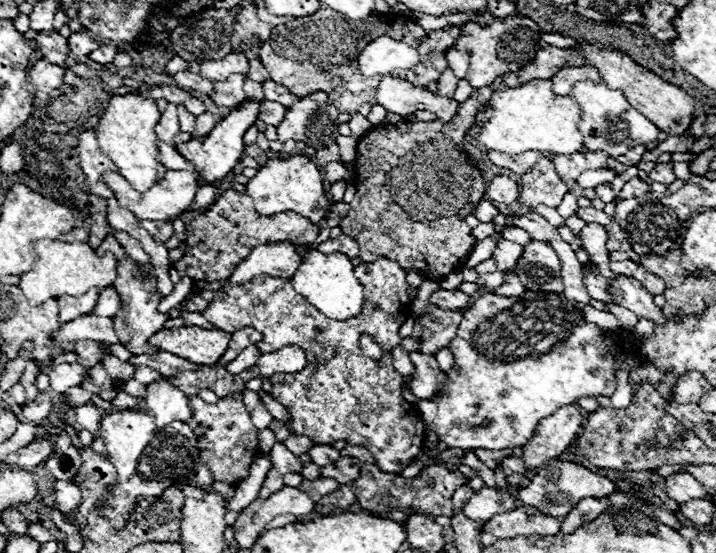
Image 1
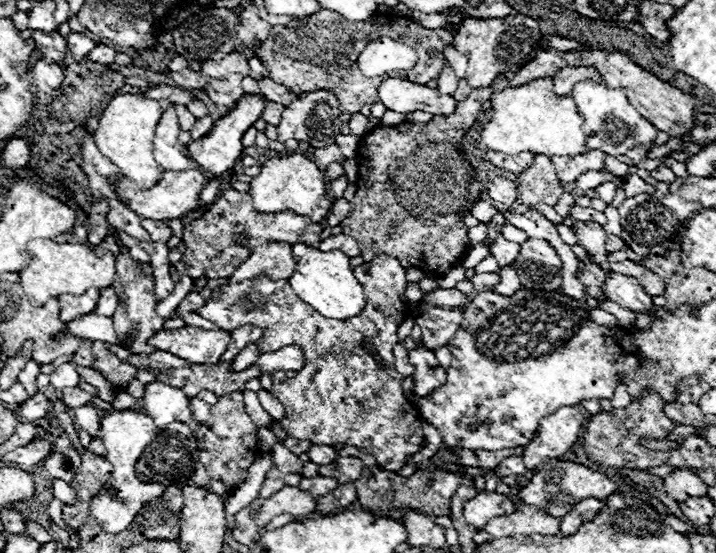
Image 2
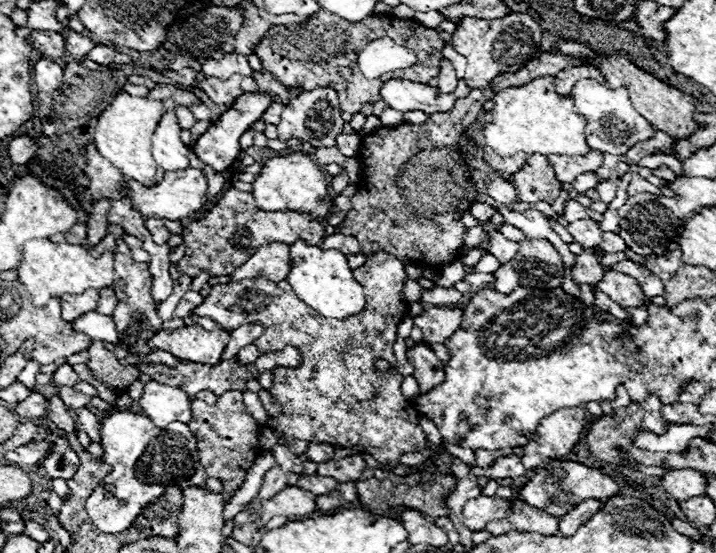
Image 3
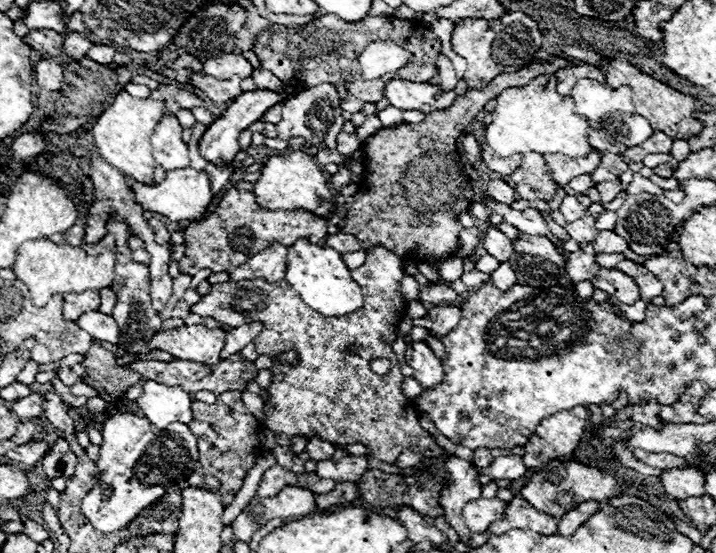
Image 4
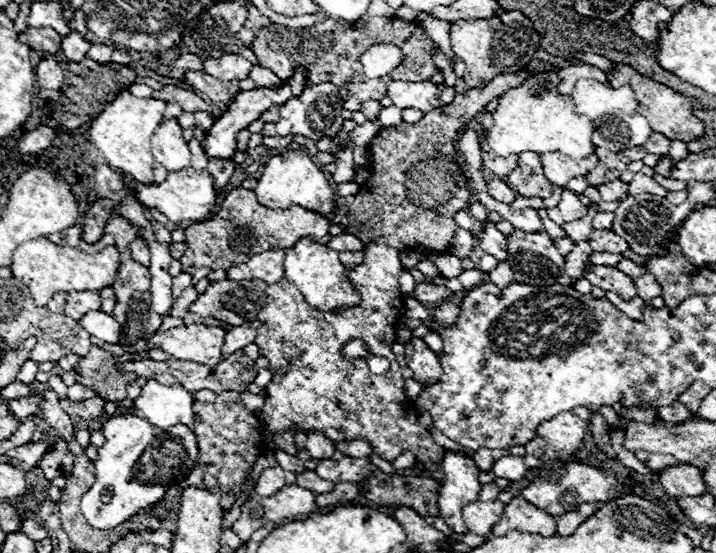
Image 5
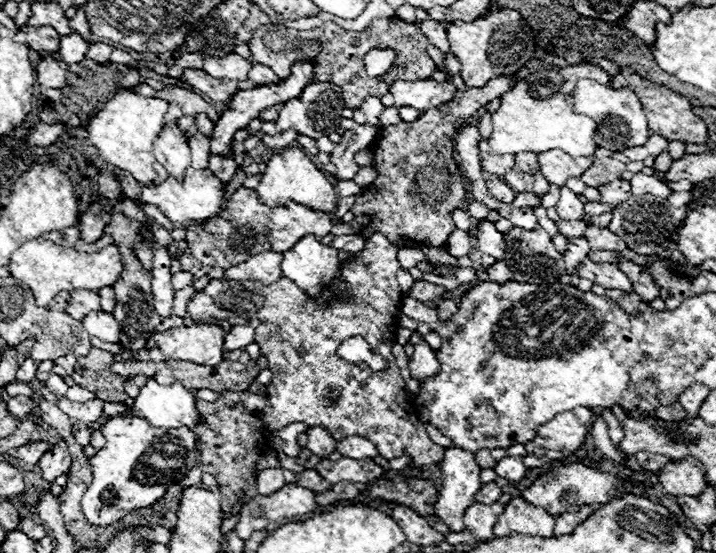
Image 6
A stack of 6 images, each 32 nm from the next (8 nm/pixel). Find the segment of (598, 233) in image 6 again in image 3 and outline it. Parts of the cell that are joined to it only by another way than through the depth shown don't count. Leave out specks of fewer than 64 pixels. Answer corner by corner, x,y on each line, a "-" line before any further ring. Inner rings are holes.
604,232
604,236
602,236
602,250
604,252
624,252
626,250
626,244
624,244
624,240
620,238
620,236
616,236
616,234
612,234
612,232

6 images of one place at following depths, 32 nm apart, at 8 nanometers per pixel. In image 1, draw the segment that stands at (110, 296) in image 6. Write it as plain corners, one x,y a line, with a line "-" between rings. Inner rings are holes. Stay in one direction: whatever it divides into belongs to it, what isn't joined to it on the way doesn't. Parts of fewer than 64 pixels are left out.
112,286
103,288
100,296
98,296
98,304
92,310
92,314
94,316
108,316
108,318
112,318
116,314
116,310
120,310
120,294

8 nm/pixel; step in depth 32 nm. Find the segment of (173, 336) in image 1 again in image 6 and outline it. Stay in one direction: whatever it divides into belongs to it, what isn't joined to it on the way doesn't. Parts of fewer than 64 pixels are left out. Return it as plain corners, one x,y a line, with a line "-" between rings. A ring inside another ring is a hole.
214,324
180,326
166,332
156,332
148,338
146,348
160,348
168,360
188,360
202,366
222,362
224,330

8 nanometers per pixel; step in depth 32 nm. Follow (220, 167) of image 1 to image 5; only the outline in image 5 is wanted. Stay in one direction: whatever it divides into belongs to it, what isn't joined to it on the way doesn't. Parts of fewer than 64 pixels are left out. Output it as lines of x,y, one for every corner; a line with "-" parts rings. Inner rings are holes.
296,68
294,76
284,82
280,88
276,90
268,90
268,88
254,88
254,90
246,90
246,92
240,92
232,104
228,106
228,110
212,124
212,128
206,132
204,136
204,152
208,158
222,158
222,160
232,160
232,156
236,154
236,136
240,130
248,128
254,120
260,118
260,114
264,114
264,110
268,110
270,106
276,106
276,104
282,104
286,100
290,100
292,96
296,94
302,94
306,86
306,74
304,74
304,68

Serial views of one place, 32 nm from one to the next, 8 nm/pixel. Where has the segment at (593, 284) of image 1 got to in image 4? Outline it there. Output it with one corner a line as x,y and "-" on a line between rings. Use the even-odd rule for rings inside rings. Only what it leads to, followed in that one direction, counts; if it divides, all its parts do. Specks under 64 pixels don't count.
580,244
578,252
572,252
566,270
568,270
568,276
572,276
574,282
592,280
594,276
598,276
600,264
596,264
594,254
596,254
594,248
592,246
584,246
584,244

